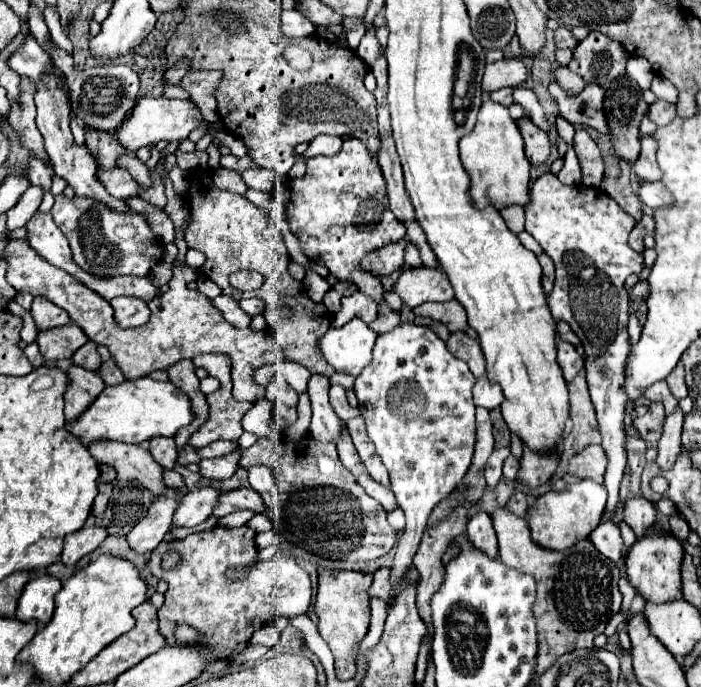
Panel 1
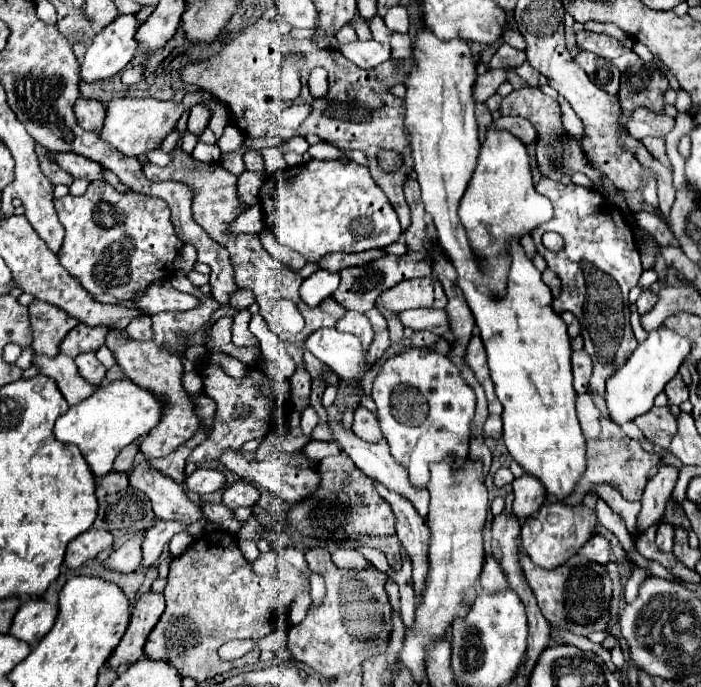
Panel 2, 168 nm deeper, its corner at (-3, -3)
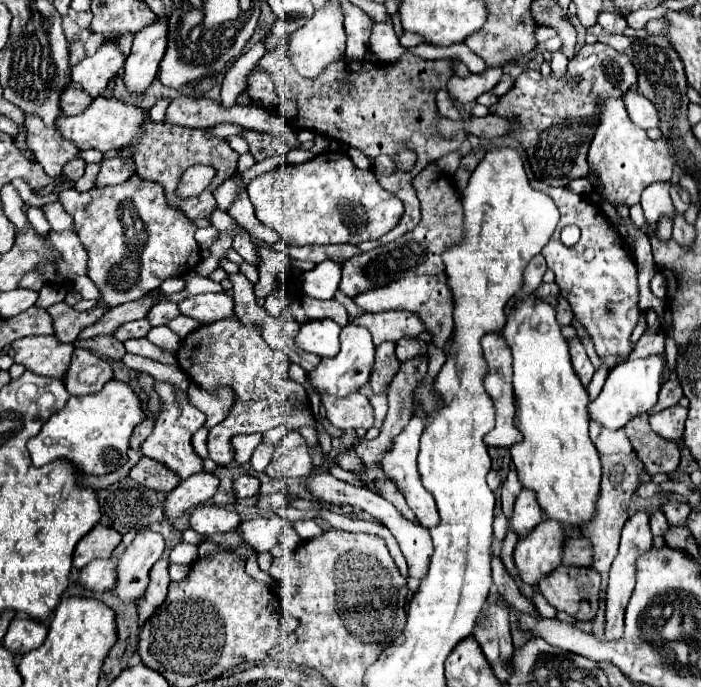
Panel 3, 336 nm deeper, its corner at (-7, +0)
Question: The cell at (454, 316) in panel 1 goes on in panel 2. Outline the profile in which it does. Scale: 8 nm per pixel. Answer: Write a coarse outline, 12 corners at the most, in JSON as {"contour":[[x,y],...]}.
{"contour":[[408,309],[398,319],[412,331],[442,335],[450,329],[442,309]]}

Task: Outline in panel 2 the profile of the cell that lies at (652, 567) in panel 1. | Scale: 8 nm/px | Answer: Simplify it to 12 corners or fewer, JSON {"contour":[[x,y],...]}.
{"contour":[[662,521],[656,531],[658,549],[672,551],[674,527]]}

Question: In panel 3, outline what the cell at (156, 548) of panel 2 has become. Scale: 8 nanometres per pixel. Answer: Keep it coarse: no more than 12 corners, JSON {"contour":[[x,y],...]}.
{"contour":[[140,532],[118,564],[116,594],[142,598],[148,572],[160,560],[164,538]]}

